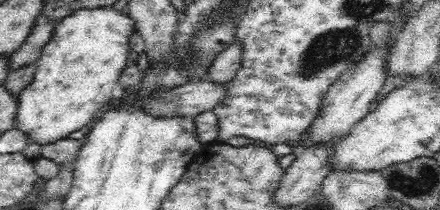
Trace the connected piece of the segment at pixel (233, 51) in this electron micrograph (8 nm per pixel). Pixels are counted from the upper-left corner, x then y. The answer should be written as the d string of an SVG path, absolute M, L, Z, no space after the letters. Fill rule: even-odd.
M235 39L227 48L217 53L213 62L208 66L205 78L219 84L227 84L241 68L243 43Z

